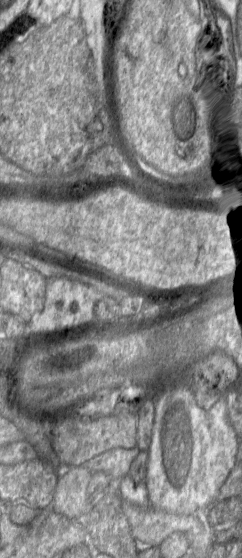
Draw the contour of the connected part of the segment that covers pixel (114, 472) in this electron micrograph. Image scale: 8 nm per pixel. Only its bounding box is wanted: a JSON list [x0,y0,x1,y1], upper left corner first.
[82,446,140,480]

